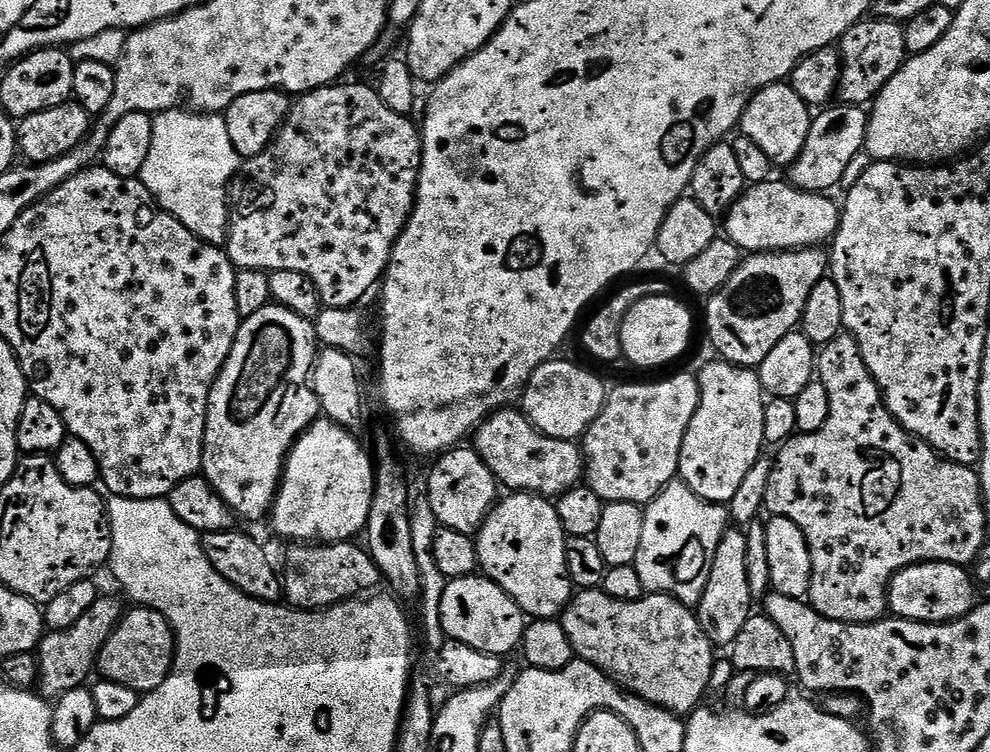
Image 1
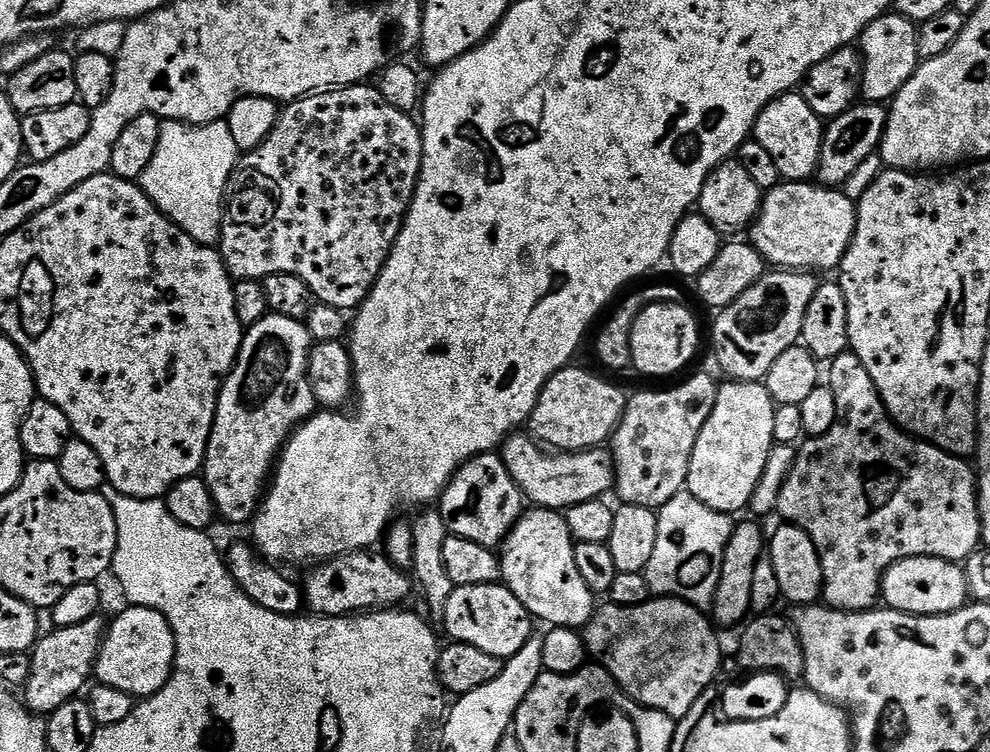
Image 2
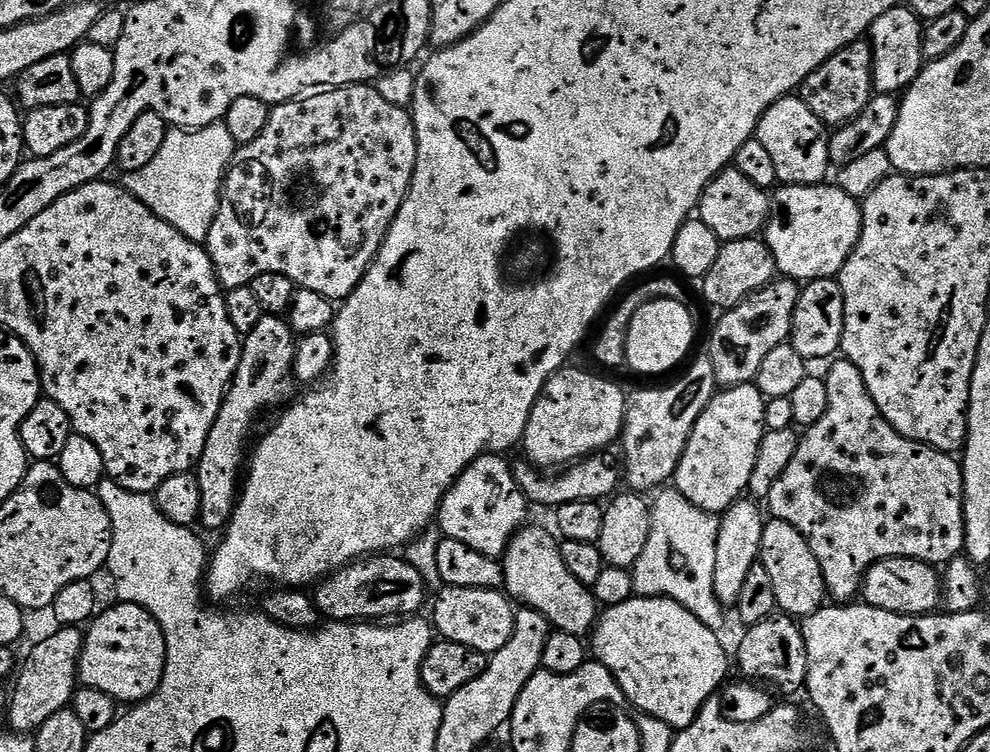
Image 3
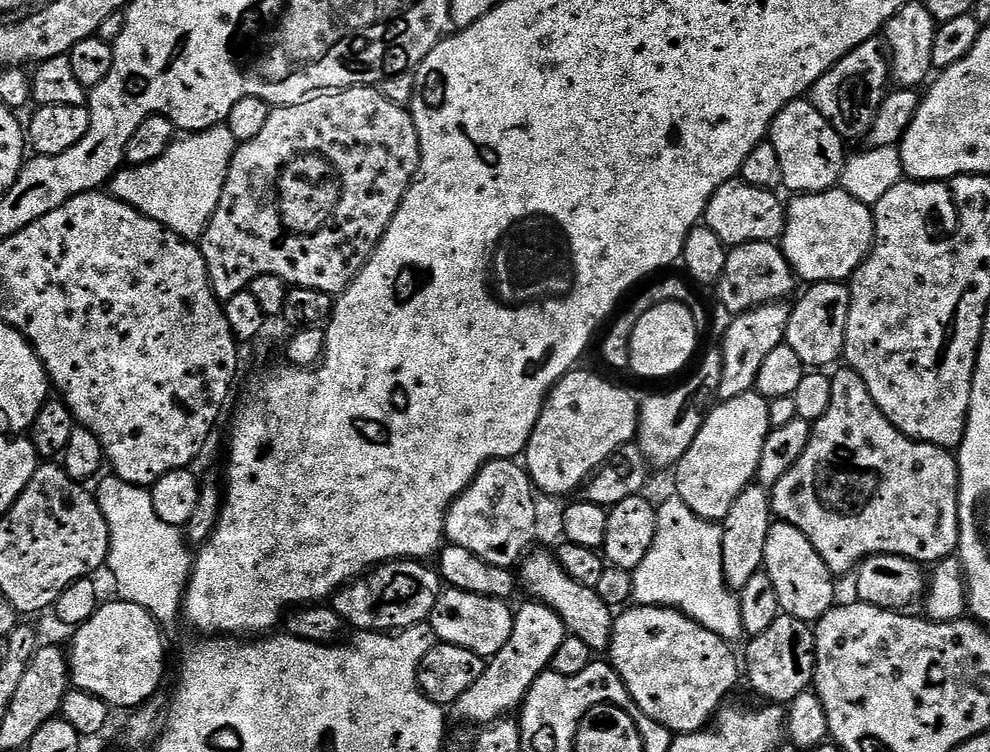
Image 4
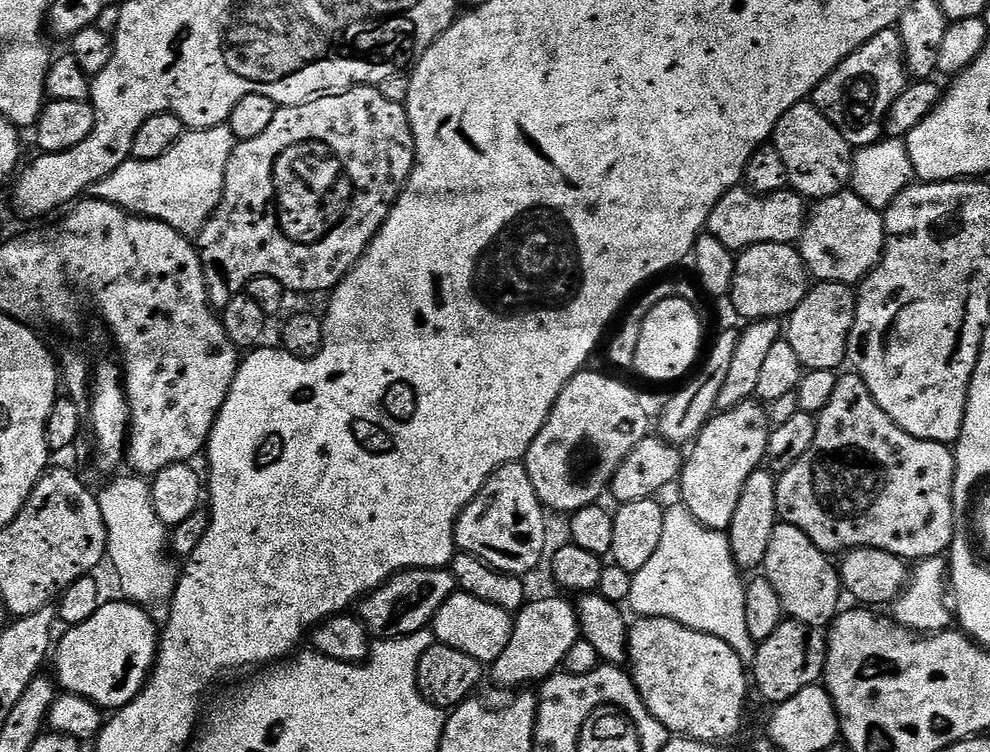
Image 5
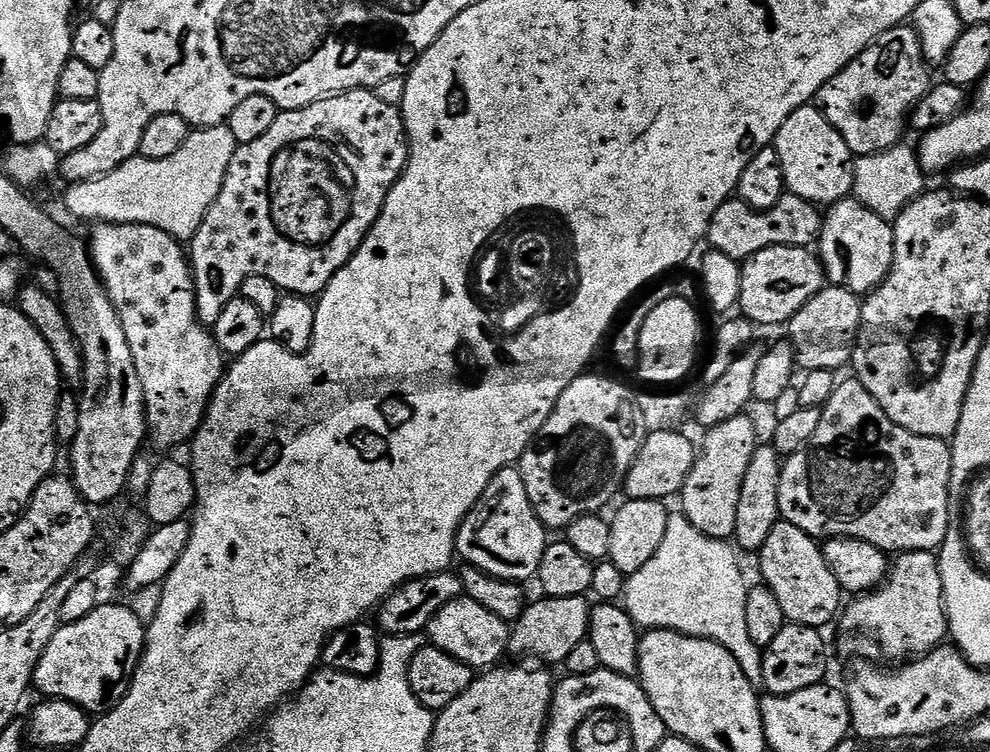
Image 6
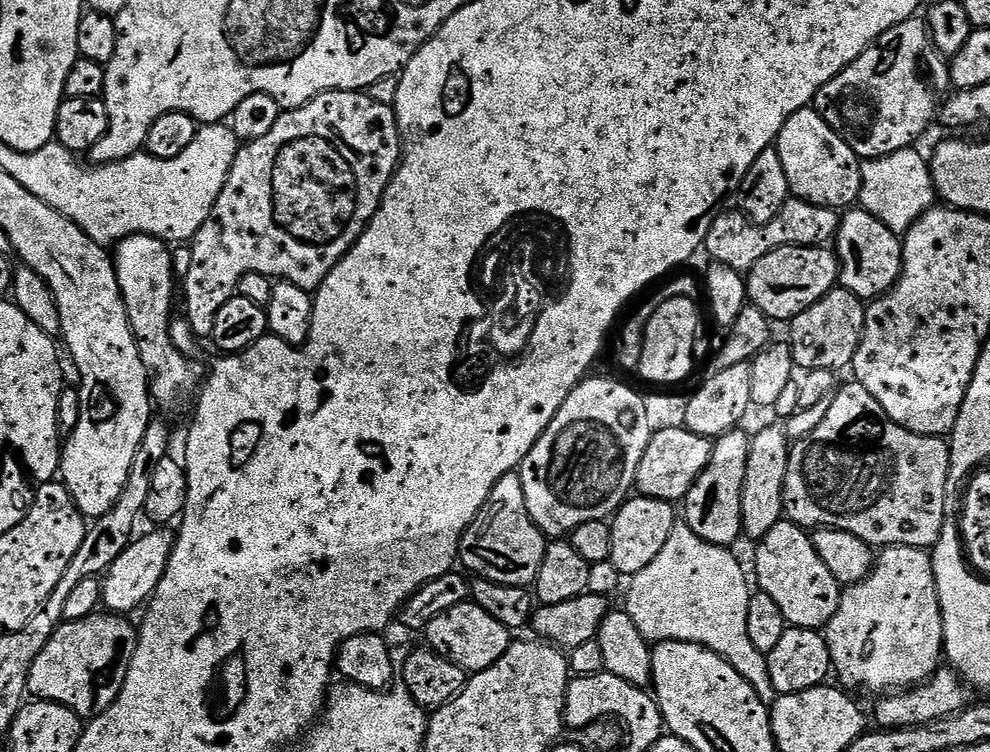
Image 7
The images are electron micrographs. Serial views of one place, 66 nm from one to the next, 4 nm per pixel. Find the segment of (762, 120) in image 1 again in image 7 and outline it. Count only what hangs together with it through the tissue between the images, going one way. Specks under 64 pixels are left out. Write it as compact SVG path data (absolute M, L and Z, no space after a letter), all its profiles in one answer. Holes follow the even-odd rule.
M809 106L795 112L782 126L774 145L782 166L786 169L786 182L790 182L792 196L823 208L848 210L859 201L862 182L861 159L854 154L844 137Z

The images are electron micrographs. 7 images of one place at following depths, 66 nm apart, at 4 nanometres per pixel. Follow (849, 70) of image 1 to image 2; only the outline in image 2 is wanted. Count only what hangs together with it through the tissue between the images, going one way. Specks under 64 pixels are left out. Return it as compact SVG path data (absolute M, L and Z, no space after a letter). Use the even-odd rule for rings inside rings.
M889 10L883 16L878 17L860 35L858 51L862 61L860 65L859 95L868 102L888 102L892 97L898 95L904 83L916 72L916 67L921 64L918 54L918 40L916 38L917 25L904 16L899 16L895 10Z

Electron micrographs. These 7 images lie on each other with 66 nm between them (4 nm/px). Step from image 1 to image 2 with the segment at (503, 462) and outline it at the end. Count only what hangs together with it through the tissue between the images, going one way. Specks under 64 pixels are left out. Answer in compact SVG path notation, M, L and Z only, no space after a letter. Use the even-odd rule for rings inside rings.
M508 434L503 437L502 459L510 478L514 480L529 505L538 508L563 510L578 502L599 500L614 484L610 475L610 456L597 446L582 452L549 450L541 446L531 435Z

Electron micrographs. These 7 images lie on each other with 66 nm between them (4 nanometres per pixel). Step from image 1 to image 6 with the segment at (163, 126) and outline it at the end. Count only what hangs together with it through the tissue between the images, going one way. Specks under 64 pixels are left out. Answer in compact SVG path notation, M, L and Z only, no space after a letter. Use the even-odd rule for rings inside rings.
M224 124L192 130L182 150L170 154L170 158L148 160L137 155L102 178L71 185L64 196L64 204L69 214L80 220L154 226L175 240L188 242L218 198L230 158L234 158L237 147L234 134L230 134Z

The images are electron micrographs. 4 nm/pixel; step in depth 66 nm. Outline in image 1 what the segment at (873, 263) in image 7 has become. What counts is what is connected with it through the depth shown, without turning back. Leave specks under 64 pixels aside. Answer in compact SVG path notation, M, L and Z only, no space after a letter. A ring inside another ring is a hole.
M774 178L766 183L749 185L725 215L723 235L730 242L734 242L734 246L738 246L741 253L794 252L797 248L820 248L827 245L840 229L840 208L830 200L831 197L823 193L800 191L787 181L778 180Z

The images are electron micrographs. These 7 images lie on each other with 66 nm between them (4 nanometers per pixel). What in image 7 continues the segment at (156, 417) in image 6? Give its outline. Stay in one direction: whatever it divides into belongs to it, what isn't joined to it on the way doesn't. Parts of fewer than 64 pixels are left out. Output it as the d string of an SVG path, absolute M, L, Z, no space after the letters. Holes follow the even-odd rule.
M127 236L115 245L114 263L118 286L124 295L124 304L128 307L128 321L132 324L144 369L148 371L151 395L159 407L161 404L164 408L176 408L183 400L191 401L197 388L196 372L192 369L191 362L172 345L172 303L175 300L177 303L178 300L178 272L176 276L176 268L172 265L172 252L168 248L171 247L156 236Z

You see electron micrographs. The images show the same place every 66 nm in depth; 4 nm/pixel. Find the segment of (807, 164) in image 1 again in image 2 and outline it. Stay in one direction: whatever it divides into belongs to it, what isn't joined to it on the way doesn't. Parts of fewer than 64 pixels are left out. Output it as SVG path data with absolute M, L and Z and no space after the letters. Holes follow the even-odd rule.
M860 102L848 108L842 114L831 117L824 124L824 136L821 138L820 157L816 162L815 175L819 183L825 186L842 186L866 162L866 158L877 155L880 142L884 137L888 108L880 102Z

